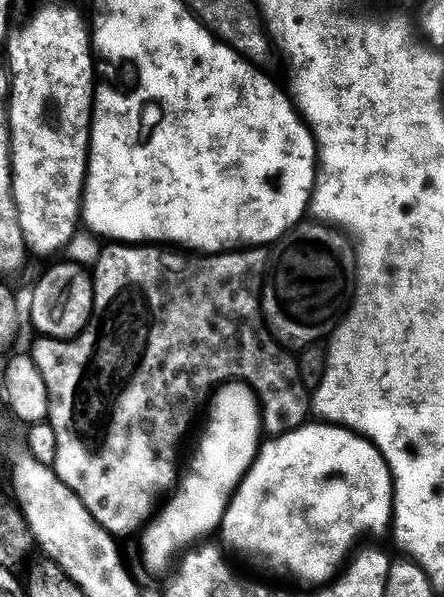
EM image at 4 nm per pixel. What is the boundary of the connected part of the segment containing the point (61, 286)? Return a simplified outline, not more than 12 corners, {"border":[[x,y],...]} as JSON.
{"border":[[55,264],[35,284],[31,324],[73,340],[91,320],[92,273]]}

